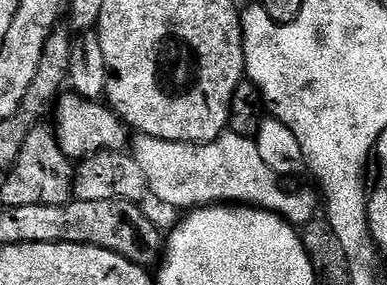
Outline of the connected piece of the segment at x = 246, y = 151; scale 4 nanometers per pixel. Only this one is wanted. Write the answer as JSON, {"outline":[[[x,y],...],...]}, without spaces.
{"outline":[[[223,133],[210,143],[173,143],[138,135],[132,154],[140,165],[151,196],[170,207],[197,209],[211,205],[249,205],[276,213],[295,225],[315,222],[318,195],[304,185],[298,193],[288,193],[282,180],[260,157],[255,140],[245,135]]]}

